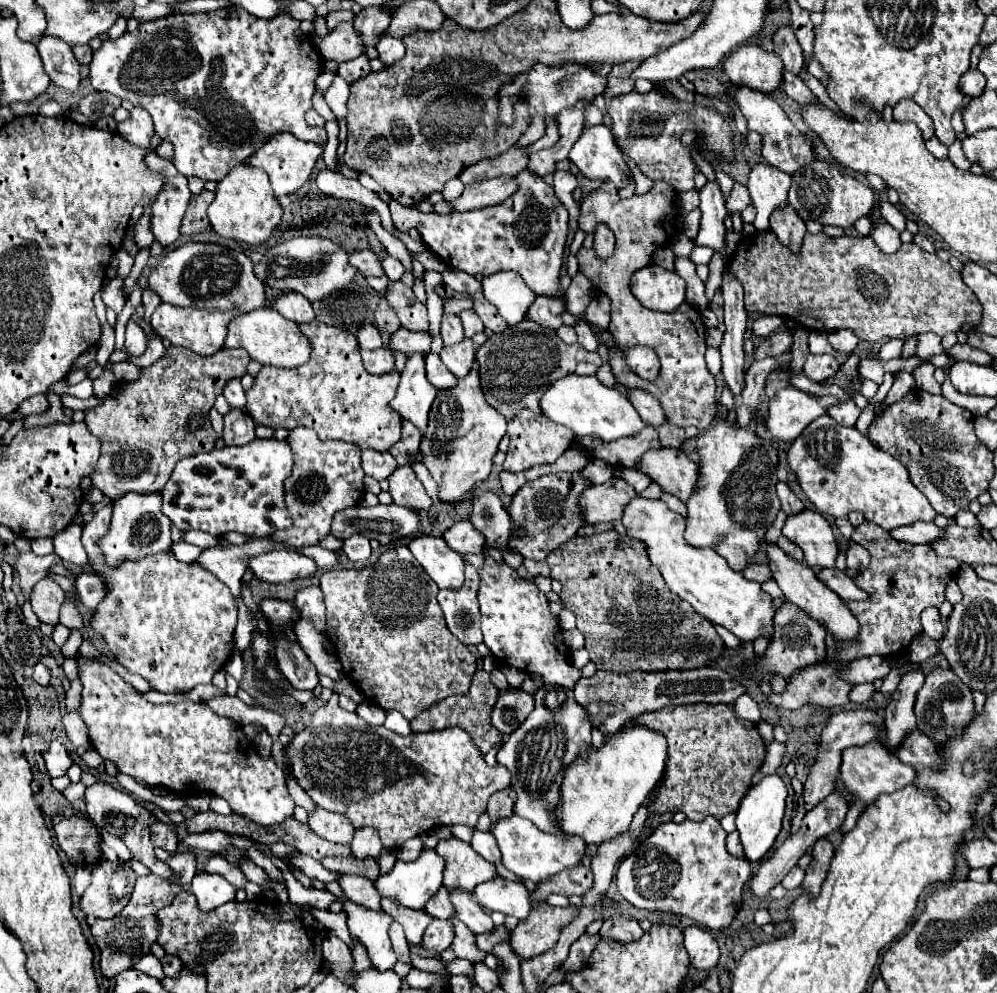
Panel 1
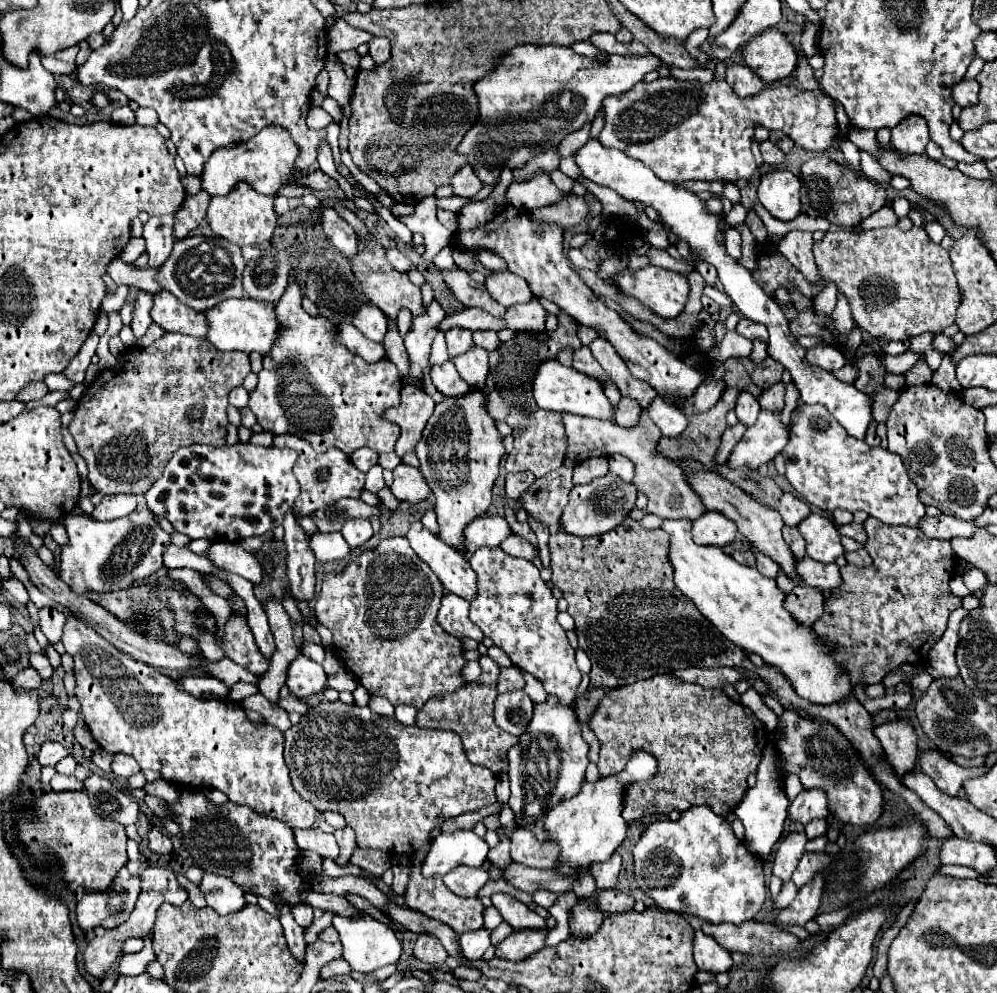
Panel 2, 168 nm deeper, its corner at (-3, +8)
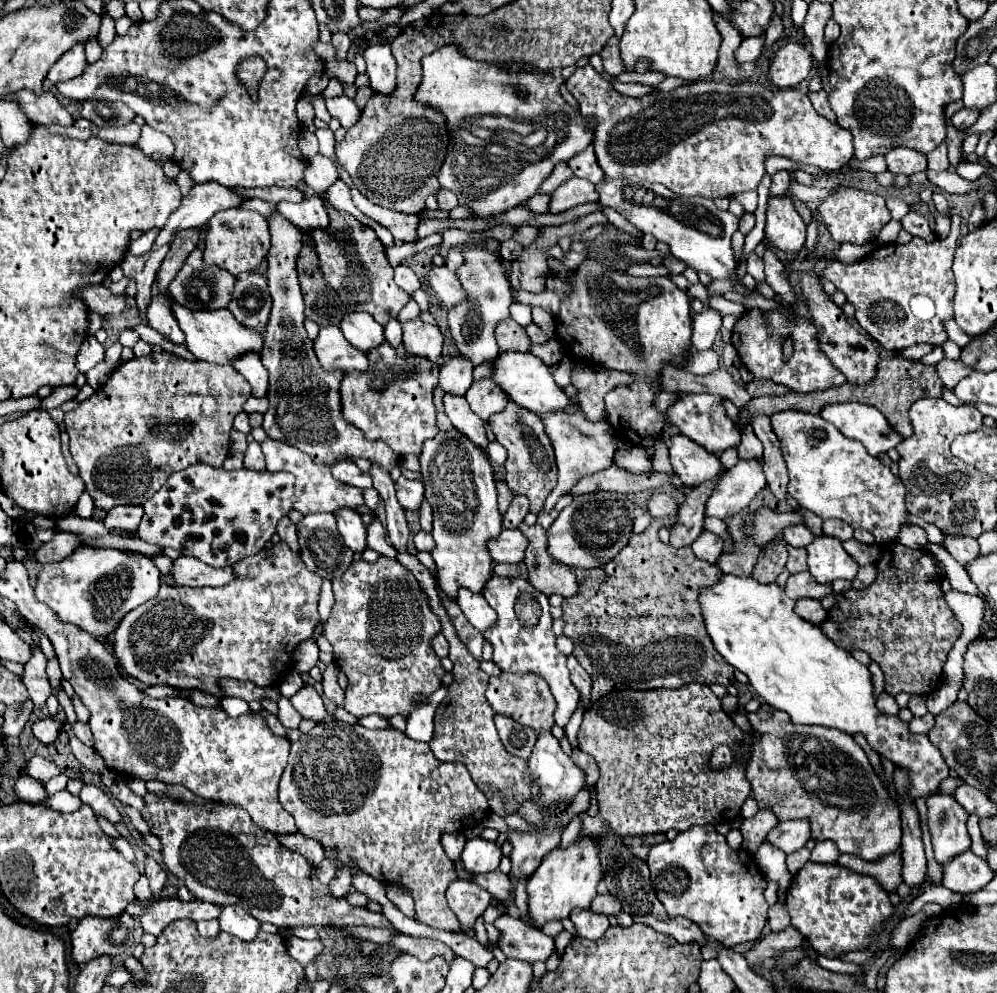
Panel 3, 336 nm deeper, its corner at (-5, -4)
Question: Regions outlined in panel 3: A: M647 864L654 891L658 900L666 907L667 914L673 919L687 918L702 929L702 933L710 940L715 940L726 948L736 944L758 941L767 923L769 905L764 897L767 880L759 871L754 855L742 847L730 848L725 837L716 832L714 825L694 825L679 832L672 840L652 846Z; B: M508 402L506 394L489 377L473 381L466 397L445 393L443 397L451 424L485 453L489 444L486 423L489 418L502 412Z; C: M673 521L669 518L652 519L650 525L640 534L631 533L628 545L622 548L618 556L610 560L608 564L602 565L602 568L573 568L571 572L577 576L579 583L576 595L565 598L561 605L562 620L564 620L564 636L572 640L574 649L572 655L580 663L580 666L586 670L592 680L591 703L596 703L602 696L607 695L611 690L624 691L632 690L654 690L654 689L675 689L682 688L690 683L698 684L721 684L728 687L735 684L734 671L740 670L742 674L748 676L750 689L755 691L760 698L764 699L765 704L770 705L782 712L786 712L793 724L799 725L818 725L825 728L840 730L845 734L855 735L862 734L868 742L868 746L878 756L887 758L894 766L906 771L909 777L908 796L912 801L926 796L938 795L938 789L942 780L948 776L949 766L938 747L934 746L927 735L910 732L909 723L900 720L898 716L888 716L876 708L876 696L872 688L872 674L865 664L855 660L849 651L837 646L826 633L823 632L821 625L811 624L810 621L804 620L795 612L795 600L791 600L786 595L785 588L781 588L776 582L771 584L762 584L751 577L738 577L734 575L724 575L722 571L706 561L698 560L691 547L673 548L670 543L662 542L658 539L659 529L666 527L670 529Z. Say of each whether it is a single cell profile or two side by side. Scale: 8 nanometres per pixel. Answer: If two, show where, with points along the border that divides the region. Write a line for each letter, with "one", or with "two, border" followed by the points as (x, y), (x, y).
A: one
B: two, border (466, 397), (465, 400), (469, 407), (485, 423)
C: two, border (724, 575), (720, 580), (704, 586), (698, 592), (697, 602), (713, 647), (735, 669)

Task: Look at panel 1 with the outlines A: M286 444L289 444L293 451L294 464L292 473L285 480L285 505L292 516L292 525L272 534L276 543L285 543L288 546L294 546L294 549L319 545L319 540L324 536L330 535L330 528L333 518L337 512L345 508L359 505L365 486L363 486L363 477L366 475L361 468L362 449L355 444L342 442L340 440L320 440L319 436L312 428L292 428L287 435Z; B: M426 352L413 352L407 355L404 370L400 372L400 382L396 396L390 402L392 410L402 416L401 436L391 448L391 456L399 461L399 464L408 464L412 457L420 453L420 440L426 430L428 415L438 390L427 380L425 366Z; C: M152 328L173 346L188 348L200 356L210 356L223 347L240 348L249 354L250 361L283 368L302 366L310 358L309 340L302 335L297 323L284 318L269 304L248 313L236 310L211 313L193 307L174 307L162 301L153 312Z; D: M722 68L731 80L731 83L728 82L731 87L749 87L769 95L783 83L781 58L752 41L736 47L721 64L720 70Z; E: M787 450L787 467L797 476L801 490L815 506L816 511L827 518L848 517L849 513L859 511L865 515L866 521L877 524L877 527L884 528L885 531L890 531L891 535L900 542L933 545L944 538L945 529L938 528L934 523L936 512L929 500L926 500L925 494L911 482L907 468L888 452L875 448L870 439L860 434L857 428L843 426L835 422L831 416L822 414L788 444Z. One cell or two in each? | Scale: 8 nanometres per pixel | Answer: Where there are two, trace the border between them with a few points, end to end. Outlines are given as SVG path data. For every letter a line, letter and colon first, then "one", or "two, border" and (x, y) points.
A: one
B: two, border (402, 419), (407, 419), (422, 434)
C: two, border (240, 313), (236, 314), (227, 324), (223, 342), (224, 346)
D: one
E: two, border (933, 522), (920, 520), (906, 526), (895, 527), (890, 531)

